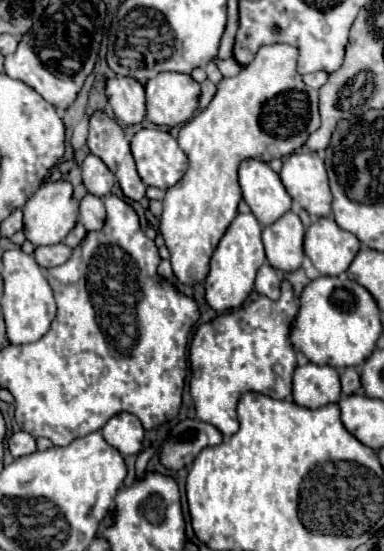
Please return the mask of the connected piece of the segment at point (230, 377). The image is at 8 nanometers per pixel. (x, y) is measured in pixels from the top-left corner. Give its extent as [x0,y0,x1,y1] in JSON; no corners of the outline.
[190,280,298,438]

